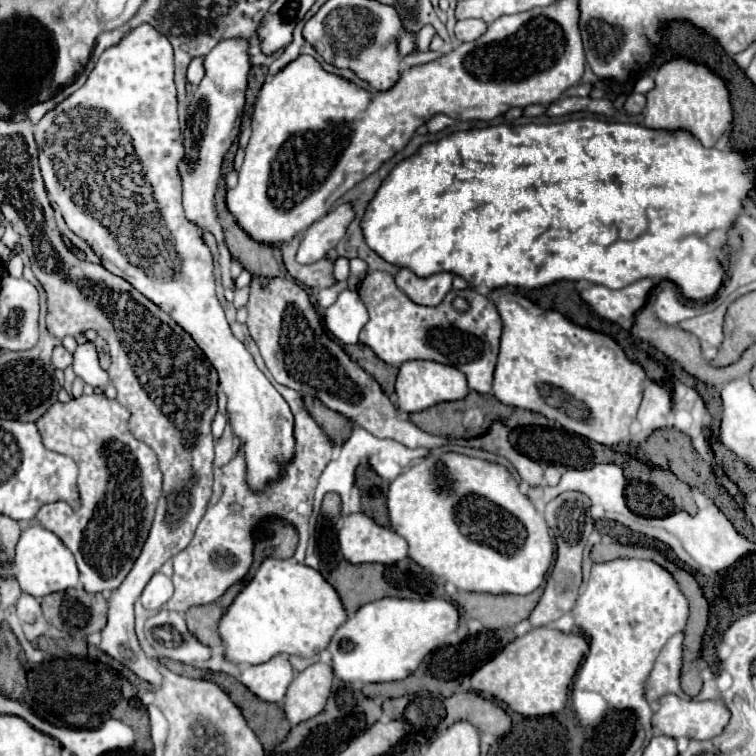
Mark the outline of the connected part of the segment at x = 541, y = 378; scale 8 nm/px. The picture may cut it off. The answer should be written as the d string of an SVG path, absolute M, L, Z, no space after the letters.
M514 292L510 294L500 294L498 296L500 302L496 302L496 306L500 304L500 318L502 318L502 338L500 338L500 354L498 354L498 364L496 364L496 372L494 372L494 396L502 402L502 404L508 404L508 406L516 406L516 408L524 408L524 410L532 410L532 412L540 412L544 414L546 418L552 418L556 422L560 422L566 430L570 432L576 432L580 436L586 436L594 442L600 442L604 446L616 446L620 442L624 442L628 438L628 428L632 424L632 420L636 418L638 414L638 408L640 408L640 402L642 402L642 394L644 394L644 378L646 378L646 372L640 364L628 360L628 356L624 354L624 350L620 348L620 344L602 334L602 332L596 332L596 330L590 330L590 328L584 328L584 326L578 326L574 324L572 320L568 320L564 314L560 314L558 310L544 310L542 306L530 302L528 298L522 298Z

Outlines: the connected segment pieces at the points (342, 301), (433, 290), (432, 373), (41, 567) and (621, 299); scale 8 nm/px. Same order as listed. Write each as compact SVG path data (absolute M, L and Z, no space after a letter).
M344 290L324 312L326 328L344 344L356 344L358 334L368 322L368 312L356 290Z
M400 268L396 274L396 286L416 304L438 306L452 288L452 274L438 272L428 278L420 278L410 268Z
M410 360L410 362L404 362L398 370L398 378L396 378L398 400L396 400L396 404L402 412L408 412L408 414L420 412L420 410L426 410L440 402L462 400L466 394L468 394L466 376L454 366L428 362L428 360Z
M32 524L20 534L20 540L16 544L14 568L16 568L16 580L20 582L22 592L28 592L36 598L78 586L78 566L76 566L74 554L66 548L66 544L54 532L46 530L40 524Z
M644 278L620 290L612 290L606 286L592 286L590 290L582 290L580 296L602 318L612 320L628 330L634 324L636 312L646 304L652 288L654 288L654 280Z

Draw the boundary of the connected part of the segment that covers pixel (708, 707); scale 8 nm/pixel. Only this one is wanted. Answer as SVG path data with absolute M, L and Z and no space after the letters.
M664 696L660 700L660 708L656 710L654 718L652 718L652 726L666 736L672 738L690 738L690 740L710 740L718 734L722 734L722 730L726 728L726 724L730 722L730 710L724 702L720 700L694 700L694 698L678 698L678 696Z

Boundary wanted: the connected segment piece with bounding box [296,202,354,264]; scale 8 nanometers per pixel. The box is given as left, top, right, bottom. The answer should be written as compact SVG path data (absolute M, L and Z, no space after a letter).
M350 202L334 206L324 218L314 222L306 230L296 260L300 264L310 264L316 262L318 258L324 258L344 238L352 220L354 220L354 208Z

